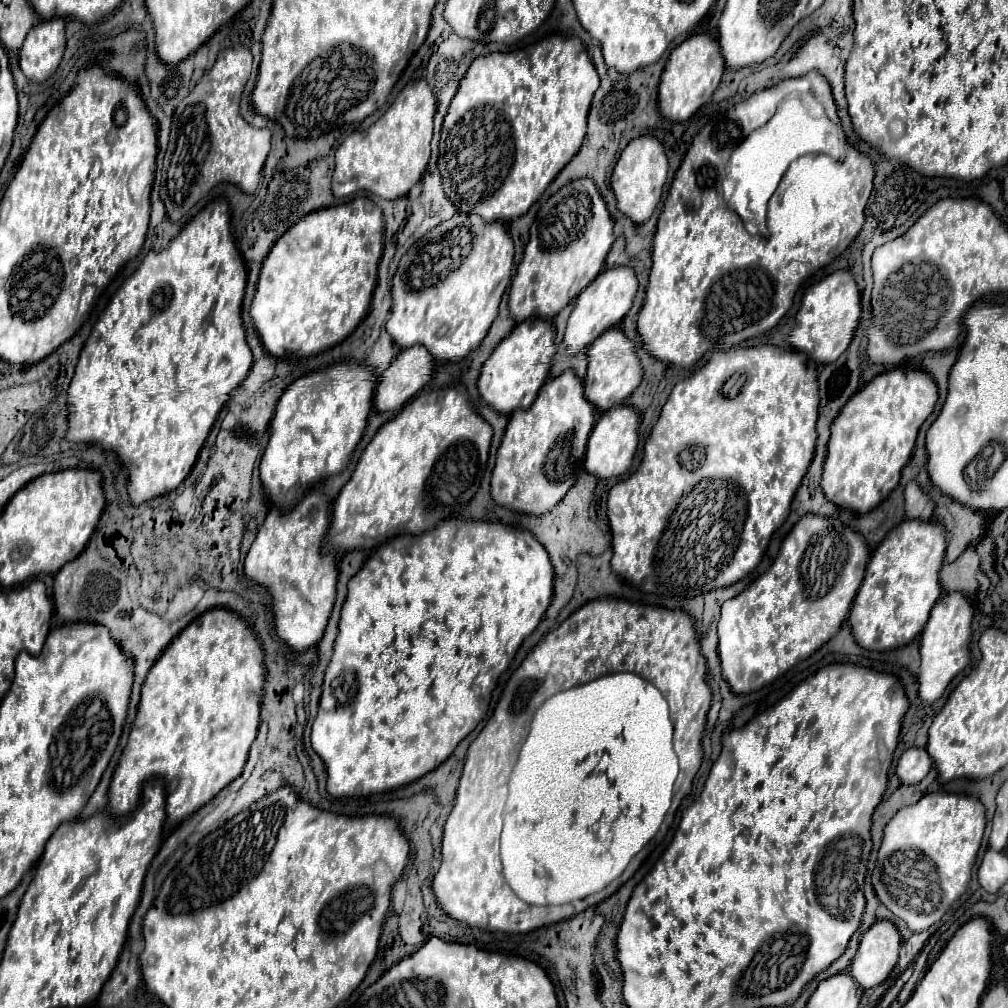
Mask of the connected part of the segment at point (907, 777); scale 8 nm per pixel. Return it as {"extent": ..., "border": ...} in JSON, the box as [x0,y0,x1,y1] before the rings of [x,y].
{"extent":[897,747,931,785],"border":[[[911,747],[907,749],[899,763],[897,763],[897,777],[901,779],[901,783],[905,785],[917,785],[931,769],[931,757],[925,749],[917,749],[917,747]]]}

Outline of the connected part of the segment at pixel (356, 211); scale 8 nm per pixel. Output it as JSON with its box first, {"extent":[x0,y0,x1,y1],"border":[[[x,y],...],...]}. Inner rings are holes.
{"extent":[251,197,383,357],"border":[[[357,197],[337,207],[319,209],[297,221],[297,225],[273,245],[269,257],[263,261],[255,297],[251,301],[253,325],[265,351],[273,357],[311,357],[351,335],[369,311],[381,253],[383,213],[369,197]]]}

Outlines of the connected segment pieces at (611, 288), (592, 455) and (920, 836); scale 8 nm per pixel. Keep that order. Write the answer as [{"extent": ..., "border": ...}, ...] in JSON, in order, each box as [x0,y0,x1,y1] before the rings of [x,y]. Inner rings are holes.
[{"extent":[563,267,637,355],"border":[[[631,267],[601,271],[593,279],[593,283],[577,297],[575,309],[569,315],[565,337],[563,337],[563,343],[567,345],[567,355],[579,353],[581,349],[589,347],[603,331],[617,327],[621,323],[621,317],[625,317],[625,313],[631,309],[635,293],[637,293],[637,277]]]},{"extent":[583,405,639,479],"border":[[[629,405],[613,407],[601,415],[601,419],[597,421],[597,425],[593,427],[593,431],[589,435],[585,463],[583,463],[585,471],[595,477],[601,477],[601,479],[623,475],[633,465],[637,445],[639,445],[639,415],[637,415],[637,411]]]},{"extent":[871,793,985,931],"border":[[[927,793],[915,805],[903,807],[883,831],[883,843],[877,853],[875,869],[871,875],[873,889],[879,901],[907,923],[911,931],[925,931],[937,923],[945,911],[969,887],[971,869],[985,831],[985,807],[975,797],[957,797],[947,793]]]}]

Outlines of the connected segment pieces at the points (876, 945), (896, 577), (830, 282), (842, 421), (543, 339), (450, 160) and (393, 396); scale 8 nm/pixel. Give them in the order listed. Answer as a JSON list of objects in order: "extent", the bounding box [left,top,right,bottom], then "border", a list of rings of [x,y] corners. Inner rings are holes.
[{"extent":[851,921,901,989],"border":[[[875,921],[859,941],[859,949],[851,961],[851,977],[861,989],[883,983],[897,965],[901,935],[891,921]]]},{"extent":[849,519,945,651],"border":[[[905,519],[887,533],[867,565],[863,585],[849,613],[853,635],[863,649],[891,651],[905,647],[923,631],[931,607],[941,593],[939,569],[945,547],[945,527],[935,521]]]},{"extent":[787,271,861,363],"border":[[[835,271],[804,292],[801,309],[795,315],[795,327],[789,333],[787,341],[817,363],[833,363],[849,347],[859,317],[861,297],[853,275],[849,271]]]},{"extent":[821,369,937,513],"border":[[[889,369],[855,393],[833,421],[821,489],[827,501],[853,513],[869,513],[899,483],[901,469],[911,457],[923,421],[937,403],[933,377],[917,369]]]},{"extent":[477,319,555,415],"border":[[[529,319],[519,323],[483,363],[477,389],[481,399],[497,413],[511,415],[517,409],[527,409],[535,401],[541,385],[545,383],[555,355],[555,333],[553,325],[545,319]]]},{"extent":[439,34,599,221],"border":[[[555,34],[539,41],[537,45],[533,45],[527,53],[526,51],[498,52],[477,57],[471,63],[467,75],[461,79],[461,89],[457,91],[457,97],[453,99],[453,105],[449,105],[449,111],[445,115],[443,129],[441,129],[439,171],[441,171],[441,177],[443,177],[445,195],[455,203],[455,207],[461,213],[475,213],[475,215],[483,217],[485,221],[511,221],[515,217],[525,215],[529,211],[529,207],[543,195],[547,185],[561,173],[561,169],[579,151],[579,147],[583,143],[583,137],[585,137],[585,131],[587,131],[587,113],[589,113],[591,97],[597,91],[597,87],[599,87],[599,75],[595,71],[595,65],[591,61],[585,45],[577,37],[563,37]]]},{"extent":[373,345,435,411],"border":[[[413,345],[401,351],[389,369],[383,371],[375,387],[373,405],[377,411],[399,411],[413,395],[417,395],[433,375],[435,361],[425,345]]]}]

